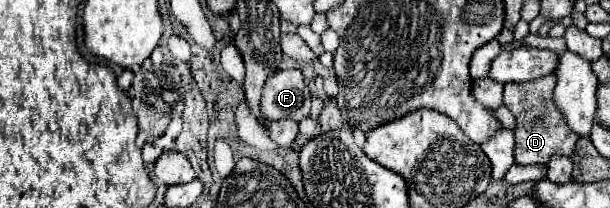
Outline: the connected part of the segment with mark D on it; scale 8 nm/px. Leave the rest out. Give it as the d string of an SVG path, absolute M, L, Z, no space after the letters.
M549 73L541 79L529 81L529 83L509 83L503 91L503 105L513 113L515 117L515 163L517 165L549 165L549 159L553 155L565 155L571 157L575 151L575 143L579 139L577 133L573 133L563 117L563 113L553 103L553 89L555 89L557 77L555 73Z

